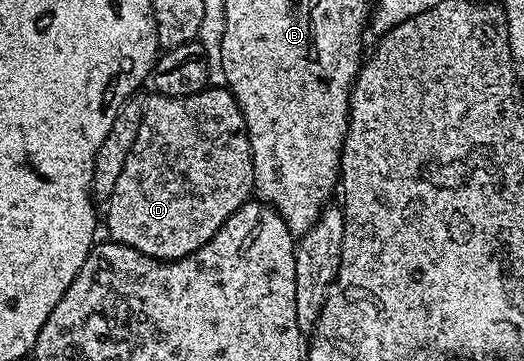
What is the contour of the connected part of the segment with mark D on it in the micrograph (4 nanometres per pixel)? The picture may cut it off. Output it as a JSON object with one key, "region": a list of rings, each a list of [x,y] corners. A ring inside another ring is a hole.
{"region":[[[209,86],[186,97],[149,95],[149,99],[143,100],[138,138],[130,149],[130,157],[126,157],[126,165],[122,165],[114,193],[106,201],[107,238],[151,259],[171,261],[202,249],[224,222],[253,198],[254,161],[242,109],[227,87]]]}

